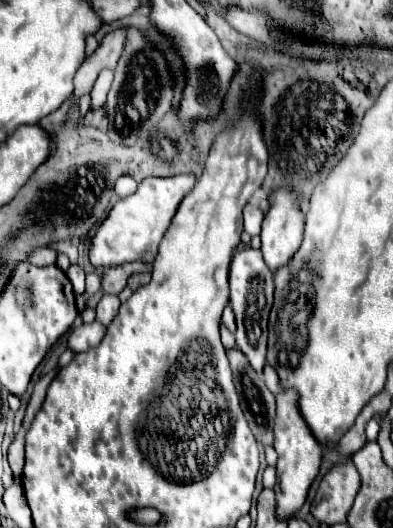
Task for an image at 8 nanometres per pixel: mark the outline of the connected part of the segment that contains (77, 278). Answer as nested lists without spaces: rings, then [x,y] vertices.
[[[72,265],[70,271],[68,271],[68,279],[72,281],[74,285],[74,293],[76,295],[84,295],[84,271],[78,267],[78,265]]]

